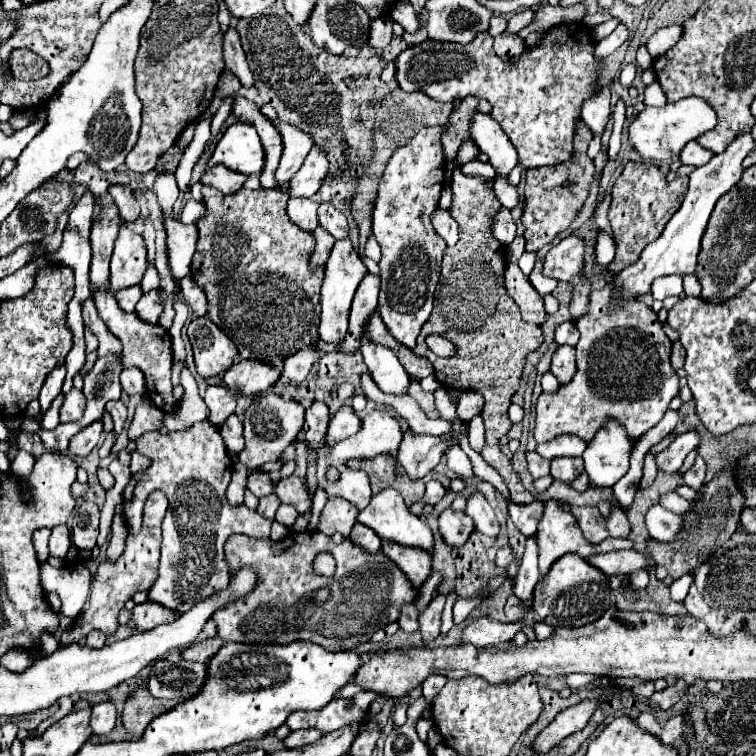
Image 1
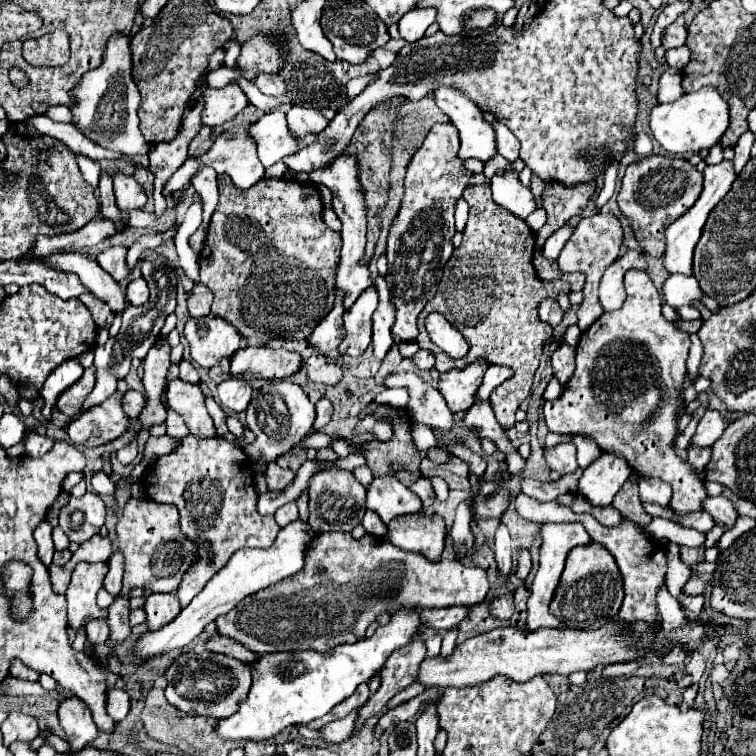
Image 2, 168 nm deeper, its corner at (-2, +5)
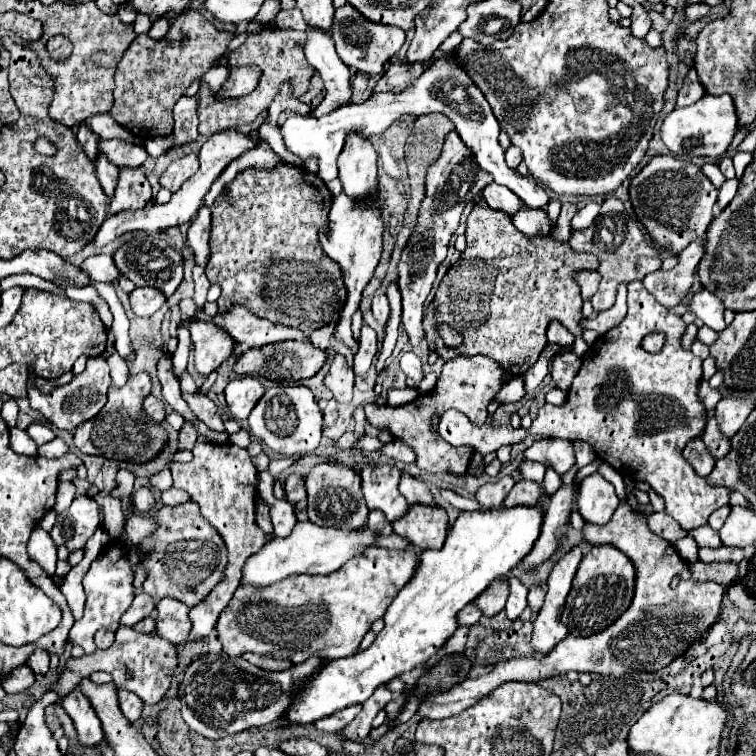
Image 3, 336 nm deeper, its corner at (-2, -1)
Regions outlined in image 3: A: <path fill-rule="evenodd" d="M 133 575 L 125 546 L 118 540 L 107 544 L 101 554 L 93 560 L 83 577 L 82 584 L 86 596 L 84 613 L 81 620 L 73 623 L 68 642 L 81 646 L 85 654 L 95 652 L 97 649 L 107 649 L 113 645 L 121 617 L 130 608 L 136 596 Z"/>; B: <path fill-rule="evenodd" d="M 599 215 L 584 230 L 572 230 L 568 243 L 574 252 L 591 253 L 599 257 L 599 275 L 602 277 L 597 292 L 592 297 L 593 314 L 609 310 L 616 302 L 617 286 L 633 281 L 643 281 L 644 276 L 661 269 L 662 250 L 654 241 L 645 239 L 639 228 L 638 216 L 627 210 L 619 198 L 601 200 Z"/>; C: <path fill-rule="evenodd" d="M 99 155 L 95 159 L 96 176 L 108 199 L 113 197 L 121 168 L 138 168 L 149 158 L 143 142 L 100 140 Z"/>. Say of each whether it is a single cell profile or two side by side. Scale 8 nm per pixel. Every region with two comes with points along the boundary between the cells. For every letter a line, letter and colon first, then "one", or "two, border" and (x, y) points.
A: two, border (115, 631), (104, 627), (100, 628), (93, 635), (93, 641), (97, 648)
B: one
C: two, border (100, 151), (110, 160), (120, 168)

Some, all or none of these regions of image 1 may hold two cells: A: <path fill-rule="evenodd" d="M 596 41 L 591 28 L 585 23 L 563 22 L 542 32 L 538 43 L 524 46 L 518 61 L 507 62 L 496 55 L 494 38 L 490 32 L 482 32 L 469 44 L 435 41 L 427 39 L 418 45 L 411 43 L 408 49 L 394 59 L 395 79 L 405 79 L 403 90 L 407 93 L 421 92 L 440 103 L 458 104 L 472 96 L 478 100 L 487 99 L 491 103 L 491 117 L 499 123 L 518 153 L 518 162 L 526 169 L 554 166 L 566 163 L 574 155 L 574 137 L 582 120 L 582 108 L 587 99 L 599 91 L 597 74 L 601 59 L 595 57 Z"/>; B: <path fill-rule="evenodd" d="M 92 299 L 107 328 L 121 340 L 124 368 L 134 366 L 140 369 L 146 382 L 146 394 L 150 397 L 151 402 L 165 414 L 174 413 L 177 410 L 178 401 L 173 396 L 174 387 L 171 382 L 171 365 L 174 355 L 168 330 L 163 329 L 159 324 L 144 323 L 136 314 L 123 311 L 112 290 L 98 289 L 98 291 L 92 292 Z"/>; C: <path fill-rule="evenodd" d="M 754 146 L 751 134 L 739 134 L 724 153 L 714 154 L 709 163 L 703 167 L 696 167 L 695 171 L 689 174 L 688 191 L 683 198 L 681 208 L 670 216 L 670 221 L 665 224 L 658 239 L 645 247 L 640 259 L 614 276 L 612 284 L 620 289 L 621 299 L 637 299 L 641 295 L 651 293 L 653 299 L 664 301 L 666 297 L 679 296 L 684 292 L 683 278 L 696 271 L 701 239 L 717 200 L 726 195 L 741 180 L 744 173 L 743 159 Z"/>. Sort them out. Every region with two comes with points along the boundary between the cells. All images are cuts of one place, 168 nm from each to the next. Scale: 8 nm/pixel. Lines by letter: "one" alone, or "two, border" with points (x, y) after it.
A: one
B: one
C: two, border (682, 278), (678, 274), (659, 276), (651, 284), (650, 292)

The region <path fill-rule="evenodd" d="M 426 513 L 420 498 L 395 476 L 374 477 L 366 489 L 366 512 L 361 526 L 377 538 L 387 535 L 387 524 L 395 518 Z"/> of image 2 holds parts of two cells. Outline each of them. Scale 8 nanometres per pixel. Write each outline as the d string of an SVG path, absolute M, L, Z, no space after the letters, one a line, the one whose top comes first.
M395 476L374 477L366 489L366 510L372 510L384 525L402 516L426 513L420 498Z
M366 510L360 524L365 528L366 533L371 536L384 538L387 535L387 525L384 525L381 518L372 510Z

